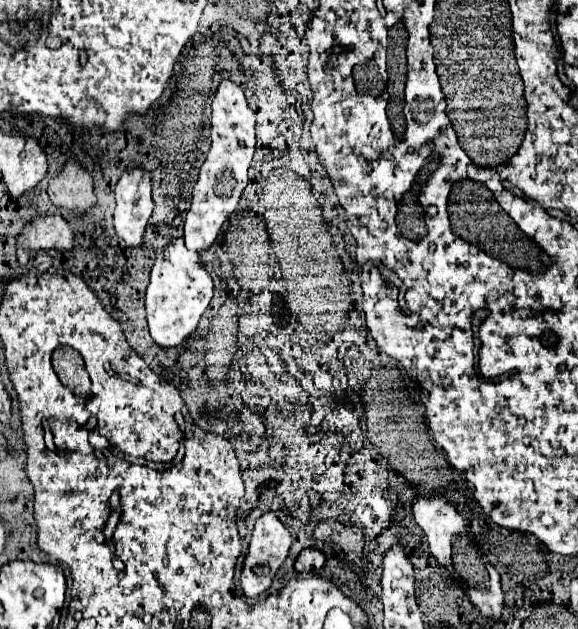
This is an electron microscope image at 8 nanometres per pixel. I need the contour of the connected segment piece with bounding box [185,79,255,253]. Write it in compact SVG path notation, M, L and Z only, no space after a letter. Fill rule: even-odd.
M223 79L219 83L211 107L211 149L199 169L191 209L185 219L185 245L199 253L205 253L215 243L223 223L237 209L255 151L255 113L249 109L243 91L233 81Z

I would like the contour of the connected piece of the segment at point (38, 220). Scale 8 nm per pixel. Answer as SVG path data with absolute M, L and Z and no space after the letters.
M59 213L35 217L17 237L17 259L21 267L25 267L35 253L45 253L51 249L73 249L73 231Z

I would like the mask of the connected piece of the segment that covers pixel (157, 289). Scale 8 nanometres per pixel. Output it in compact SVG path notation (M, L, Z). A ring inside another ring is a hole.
M177 239L165 247L161 255L157 255L151 283L145 295L145 309L147 309L147 323L149 333L155 345L159 347L181 347L185 339L197 329L197 323L203 311L209 307L213 297L213 281L201 265L199 253L189 251L183 245L183 239Z

